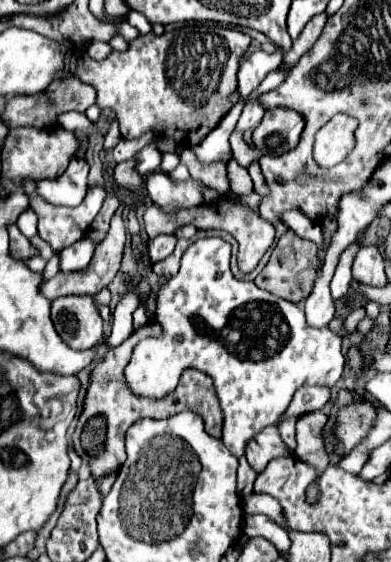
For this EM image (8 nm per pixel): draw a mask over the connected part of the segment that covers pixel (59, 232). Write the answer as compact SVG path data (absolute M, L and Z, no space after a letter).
M30 178L22 180L22 188L30 198L30 208L36 210L38 214L38 236L42 236L54 252L60 252L66 246L72 246L76 240L80 240L82 236L86 236L86 232L90 230L92 220L96 218L96 214L102 208L102 202L106 198L106 190L102 186L90 186L88 194L84 198L84 202L78 208L64 208L64 206L54 206L50 202L46 202L38 192L36 192L36 182Z

